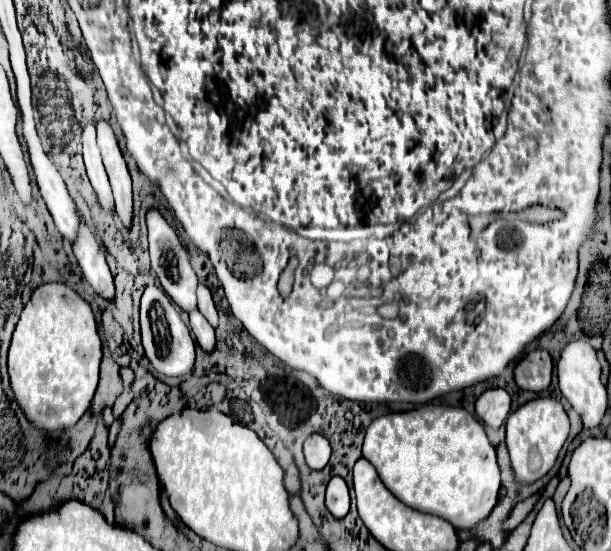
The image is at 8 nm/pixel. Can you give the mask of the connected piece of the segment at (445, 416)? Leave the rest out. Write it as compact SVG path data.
M423 406L409 412L379 416L371 422L363 442L363 456L375 466L383 484L409 508L445 518L457 530L471 530L481 524L497 504L499 466L495 448L489 444L483 426L463 408Z

